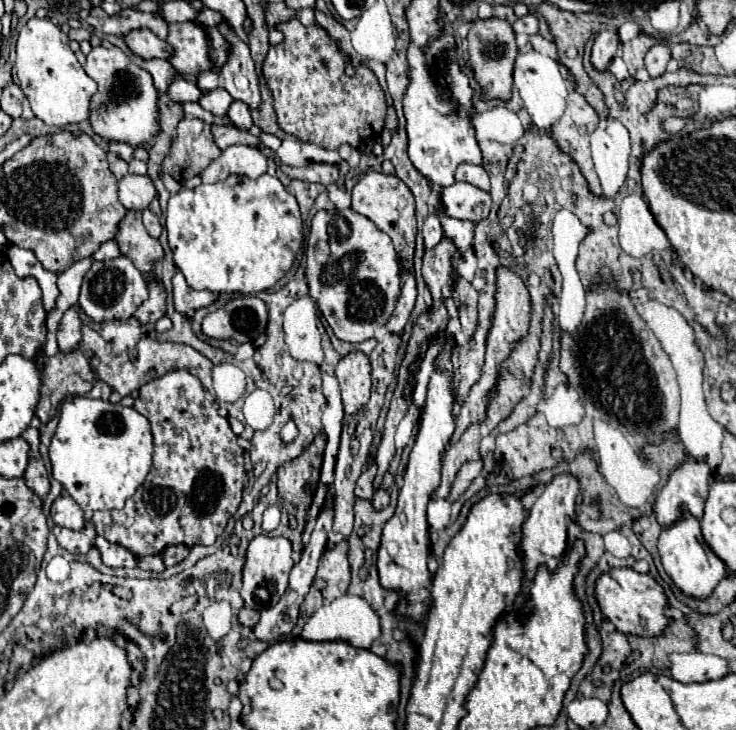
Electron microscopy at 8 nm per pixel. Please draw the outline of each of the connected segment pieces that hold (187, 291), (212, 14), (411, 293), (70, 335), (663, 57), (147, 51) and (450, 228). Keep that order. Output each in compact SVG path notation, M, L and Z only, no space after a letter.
M180 271L174 275L172 283L174 283L174 309L182 315L186 315L188 311L196 311L200 307L208 307L210 303L214 303L218 299L218 295L212 291L190 289Z
M202 9L198 15L196 15L196 19L194 19L194 23L200 23L202 27L216 27L218 23L220 23L220 19L222 19L222 15L220 13L216 13L216 11L212 11L212 9Z
M404 271L402 273L402 283L400 283L400 299L398 305L392 313L392 317L388 319L386 327L390 333L400 333L404 329L404 325L408 323L408 317L414 309L414 301L416 301L416 279L414 279L414 271Z
M70 307L60 325L58 325L58 333L56 333L56 339L58 339L58 349L62 353L68 353L68 351L76 351L80 341L82 341L82 333L80 333L80 313L78 313L78 307Z
M654 45L648 53L646 53L646 69L650 73L650 77L660 77L666 71L666 65L670 61L670 49L668 45Z
M138 29L130 31L126 37L126 45L132 49L132 53L140 55L142 59L168 59L172 57L172 47L158 39L150 29Z
M442 211L436 213L442 221L442 229L444 235L450 237L458 249L458 253L466 253L472 247L472 239L474 239L474 223L472 221L460 221L460 219L450 219L448 215L444 215Z

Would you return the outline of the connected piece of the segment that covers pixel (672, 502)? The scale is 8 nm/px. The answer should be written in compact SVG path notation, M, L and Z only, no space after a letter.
M686 455L686 457L670 471L670 477L668 477L666 485L662 487L662 491L660 491L658 497L656 497L654 513L656 513L658 523L660 523L662 527L672 525L674 521L678 521L678 519L682 517L682 511L684 511L684 509L688 509L696 519L700 519L702 513L704 513L704 503L706 503L706 497L708 497L710 481L712 481L712 471L710 471L708 461Z

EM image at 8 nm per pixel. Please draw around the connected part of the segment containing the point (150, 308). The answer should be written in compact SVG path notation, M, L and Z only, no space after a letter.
M154 281L154 283L148 285L148 289L150 289L150 297L134 313L134 317L142 325L154 325L158 319L162 319L166 315L166 291L164 291L164 285Z

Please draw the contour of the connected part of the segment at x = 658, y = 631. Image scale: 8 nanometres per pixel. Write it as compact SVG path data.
M612 569L596 581L596 599L602 613L616 625L618 631L626 635L656 637L662 635L670 623L666 615L668 599L664 587L654 581L648 573L636 573L634 569Z

